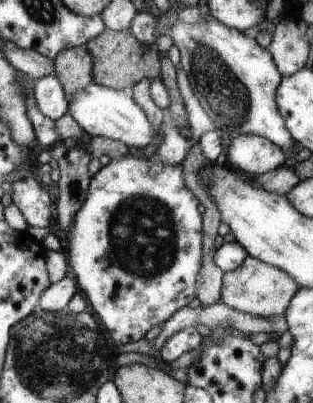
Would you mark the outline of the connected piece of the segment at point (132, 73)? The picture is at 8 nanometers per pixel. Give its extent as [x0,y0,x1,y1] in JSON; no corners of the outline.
[86,28,160,92]

